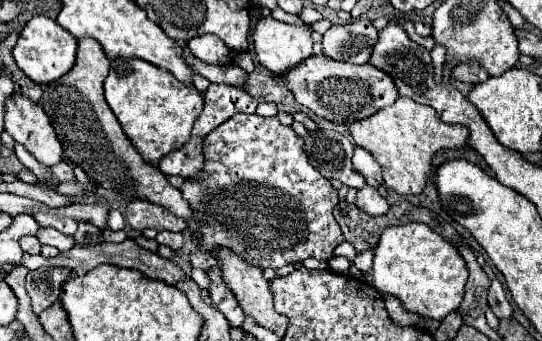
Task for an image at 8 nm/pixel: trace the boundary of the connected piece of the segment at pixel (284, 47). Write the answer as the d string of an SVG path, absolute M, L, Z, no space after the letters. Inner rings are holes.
M271 16L261 18L255 26L253 48L259 64L275 76L289 72L289 68L295 68L301 60L313 56L313 40L307 28L291 26Z

